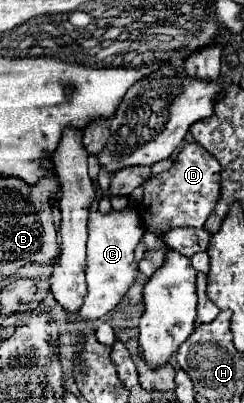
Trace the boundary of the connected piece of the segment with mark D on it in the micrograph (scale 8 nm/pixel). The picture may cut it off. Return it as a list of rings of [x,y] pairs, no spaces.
[[[189,142],[181,148],[177,154],[177,160],[173,166],[159,174],[151,176],[141,188],[143,188],[143,200],[139,204],[139,214],[143,228],[157,234],[157,238],[163,242],[163,236],[181,226],[193,226],[193,228],[203,228],[205,220],[209,218],[209,212],[213,212],[213,204],[217,204],[217,196],[221,190],[221,176],[219,176],[221,166],[201,144]]]

